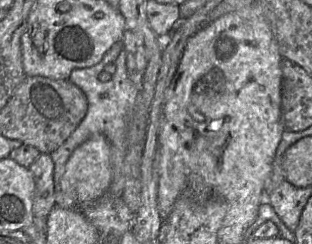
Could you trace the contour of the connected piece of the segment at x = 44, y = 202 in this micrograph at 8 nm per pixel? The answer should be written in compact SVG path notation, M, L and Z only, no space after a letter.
M40 154L29 167L34 180L32 212L35 218L46 217L56 205L54 164L49 154Z

